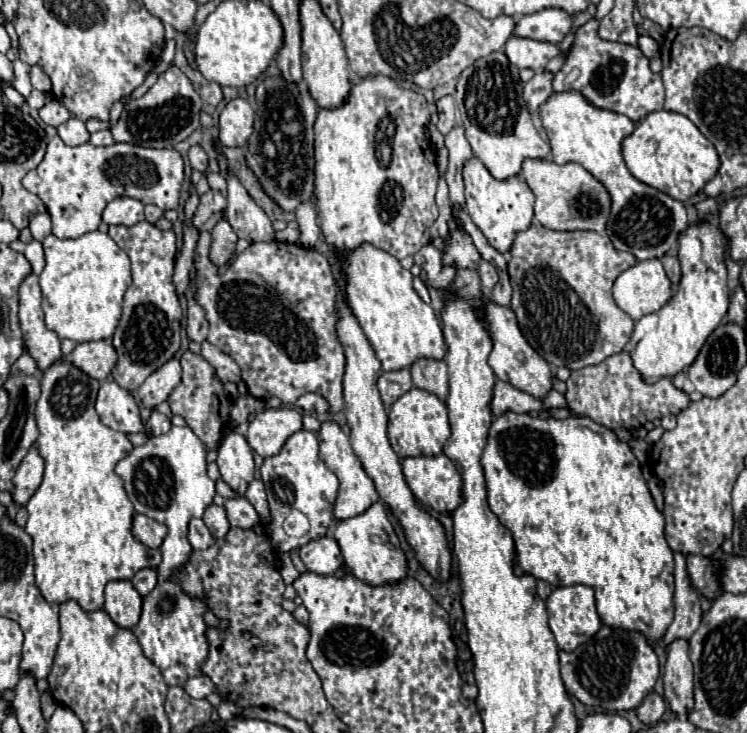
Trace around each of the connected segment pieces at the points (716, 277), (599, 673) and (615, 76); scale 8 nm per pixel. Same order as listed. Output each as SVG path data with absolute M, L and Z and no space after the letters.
M697 222L679 236L679 262L683 270L679 290L659 312L643 316L631 336L629 354L647 384L675 378L687 370L695 362L695 356L699 356L699 348L703 348L707 336L723 322L729 308L727 268L723 264L725 248L727 240L711 222Z
M601 626L589 642L573 652L559 652L559 664L567 692L585 706L601 706L607 712L635 710L659 678L659 662L645 636L609 626Z
M595 18L577 28L575 42L565 58L565 66L553 78L553 92L577 90L595 108L623 114L633 122L643 120L643 116L649 116L651 112L663 110L663 80L659 74L651 72L647 56L635 46L601 40L597 28L599 22Z

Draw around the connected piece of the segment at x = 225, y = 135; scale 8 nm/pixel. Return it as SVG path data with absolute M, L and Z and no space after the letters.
M243 98L231 100L219 116L219 142L223 146L245 146L255 122L255 110Z

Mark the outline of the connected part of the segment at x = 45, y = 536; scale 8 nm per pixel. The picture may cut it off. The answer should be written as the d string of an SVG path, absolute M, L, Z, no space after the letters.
M61 360L51 364L41 380L41 398L37 400L35 418L39 438L35 442L41 458L45 460L45 476L33 498L27 502L29 520L25 532L33 538L35 578L37 588L51 604L77 600L87 612L103 608L103 590L111 580L131 580L143 568L155 568L161 562L161 552L151 550L131 536L133 504L129 502L123 480L115 476L115 464L123 460L133 448L127 434L107 428L95 412L95 396L101 382L87 376L75 364Z

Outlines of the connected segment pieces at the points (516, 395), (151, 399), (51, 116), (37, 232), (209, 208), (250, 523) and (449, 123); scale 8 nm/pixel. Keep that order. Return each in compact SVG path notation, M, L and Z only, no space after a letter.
M497 380L495 390L493 390L493 400L491 400L491 410L493 416L503 416L503 412L515 412L515 414L527 414L531 410L537 410L541 418L551 418L549 408L533 396L527 396L525 392L519 392L507 382Z
M173 356L171 360L167 360L167 364L163 364L161 368L157 368L139 388L139 396L143 406L147 408L155 408L157 404L161 404L163 400L167 400L167 396L171 394L171 390L179 384L181 380L181 364L179 358Z
M55 98L51 100L51 102L47 102L41 110L39 110L39 116L41 116L41 120L45 122L45 124L49 124L49 126L59 126L59 124L65 124L71 116L69 116L69 112L67 112L67 108L63 108Z
M47 212L35 214L35 216L31 218L29 230L31 230L31 234L33 234L35 240L43 240L45 236L51 234L51 216L49 216Z
M209 190L207 194L201 196L201 204L199 204L199 208L193 216L193 226L201 228L201 224L205 224L213 212L219 212L219 210L225 210L225 208L227 208L225 196L217 190Z
M243 496L241 498L225 500L223 508L227 512L227 520L229 520L231 526L237 526L237 528L253 528L259 522L259 514L255 512L255 508Z
M445 96L437 102L437 112L439 112L439 122L437 122L437 130L445 136L449 134L449 130L455 126L455 102L451 96Z

